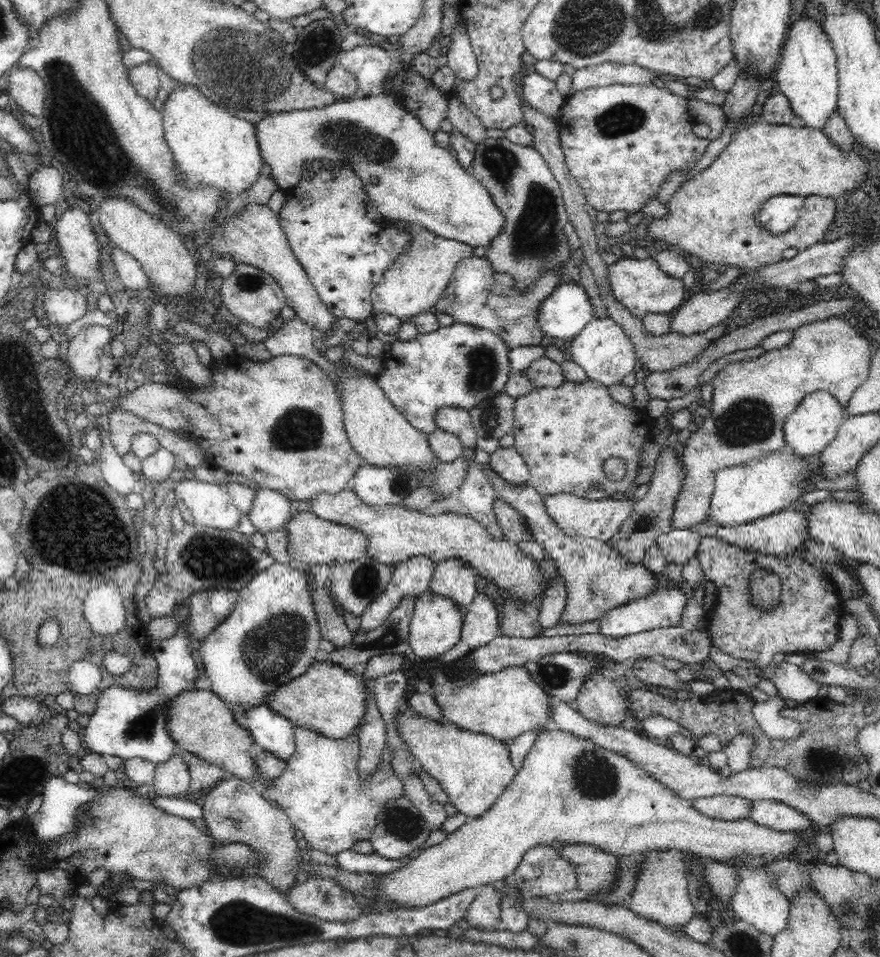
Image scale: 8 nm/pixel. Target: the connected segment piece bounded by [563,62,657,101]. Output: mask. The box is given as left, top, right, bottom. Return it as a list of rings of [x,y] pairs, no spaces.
[[[606,62],[598,66],[588,66],[576,70],[571,75],[571,88],[563,100],[572,97],[576,92],[588,88],[602,88],[613,84],[651,84],[650,80],[655,78],[652,72],[640,66],[623,66],[614,62]]]

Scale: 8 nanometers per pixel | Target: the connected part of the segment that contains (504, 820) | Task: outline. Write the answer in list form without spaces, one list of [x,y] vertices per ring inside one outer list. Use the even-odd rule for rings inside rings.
[[[554,728],[537,734],[536,742],[534,742],[528,756],[526,756],[522,768],[517,770],[513,783],[510,783],[510,786],[506,788],[506,792],[498,798],[484,815],[479,819],[462,820],[460,826],[454,832],[451,832],[440,844],[428,847],[424,852],[421,852],[416,858],[413,858],[408,862],[405,867],[399,868],[387,875],[382,875],[379,880],[379,890],[381,890],[379,896],[381,896],[381,900],[387,900],[387,904],[393,904],[394,909],[396,909],[396,906],[400,906],[400,908],[404,909],[411,907],[418,908],[418,906],[430,906],[430,904],[434,904],[435,901],[440,900],[441,898],[446,898],[446,896],[450,896],[450,894],[456,894],[465,888],[475,889],[481,885],[492,885],[493,887],[499,888],[502,886],[504,880],[512,878],[512,874],[515,872],[518,864],[520,864],[526,851],[538,846],[538,844],[544,844],[551,847],[558,844],[558,842],[572,842],[573,845],[592,844],[618,857],[630,856],[631,854],[638,854],[640,852],[648,852],[648,850],[654,849],[677,848],[680,851],[684,850],[688,854],[694,854],[704,860],[714,860],[719,861],[720,863],[728,864],[728,862],[736,860],[742,855],[748,855],[750,857],[760,857],[760,859],[764,859],[766,864],[768,864],[780,859],[786,859],[788,854],[789,856],[792,856],[792,854],[794,854],[793,852],[796,852],[796,850],[804,844],[804,841],[807,844],[810,844],[808,843],[807,838],[798,836],[798,832],[794,834],[792,831],[774,830],[769,826],[760,826],[759,824],[752,822],[750,819],[728,822],[714,820],[701,815],[696,809],[694,809],[694,807],[692,807],[691,801],[680,799],[680,797],[678,797],[672,790],[669,790],[664,784],[660,783],[658,779],[652,778],[652,776],[646,773],[640,765],[636,766],[632,761],[628,761],[628,758],[622,757],[622,755],[618,753],[606,749],[600,749],[596,747],[594,743],[590,743],[590,741],[584,741],[584,739],[566,734],[565,732]]]

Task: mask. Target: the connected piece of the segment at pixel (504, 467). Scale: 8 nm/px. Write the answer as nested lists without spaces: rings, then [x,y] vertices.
[[[499,447],[490,455],[488,466],[490,472],[514,487],[526,486],[531,479],[526,463],[514,447],[509,449]]]

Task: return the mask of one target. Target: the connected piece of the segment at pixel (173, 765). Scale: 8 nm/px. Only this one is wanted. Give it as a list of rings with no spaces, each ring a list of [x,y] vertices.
[[[174,755],[165,763],[156,765],[153,775],[152,786],[156,798],[179,798],[179,795],[188,791],[190,775],[188,766],[180,755]]]

